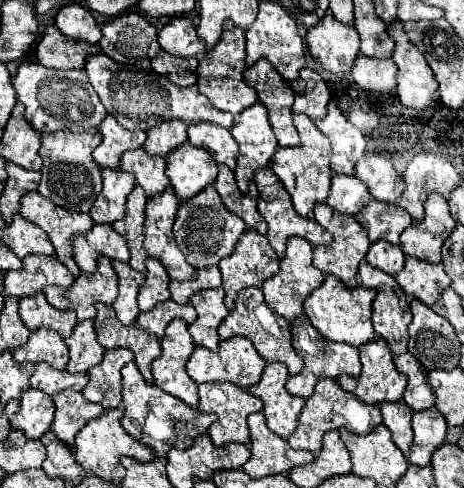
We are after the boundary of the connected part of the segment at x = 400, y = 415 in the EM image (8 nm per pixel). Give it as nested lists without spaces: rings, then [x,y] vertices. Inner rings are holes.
[[[382,402],[380,412],[384,418],[384,424],[392,432],[394,444],[404,452],[404,456],[410,454],[412,444],[412,408],[406,406],[406,402]]]

